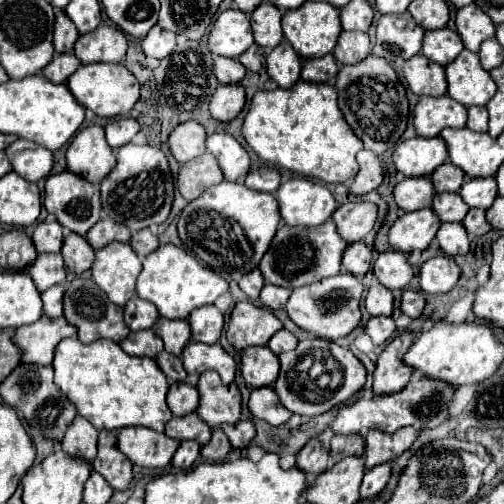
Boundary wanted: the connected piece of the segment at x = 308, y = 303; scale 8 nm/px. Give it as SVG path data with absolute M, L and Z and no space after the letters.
M342 270L334 278L326 278L302 288L294 288L292 296L286 304L286 312L290 320L300 326L302 330L324 338L324 340L338 340L350 334L360 324L360 298L362 298L362 282L360 278Z

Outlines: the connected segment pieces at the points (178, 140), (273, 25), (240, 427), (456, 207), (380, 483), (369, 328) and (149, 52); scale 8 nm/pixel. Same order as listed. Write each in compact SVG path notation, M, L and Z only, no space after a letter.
M182 122L168 136L168 146L172 156L184 164L206 152L204 138L206 130L198 122Z
M268 2L260 4L252 12L250 24L252 24L254 40L260 48L274 48L282 40L280 18L282 18L282 12L276 6L268 4Z
M242 420L242 422L234 424L234 426L226 424L220 430L226 432L232 448L246 448L254 438L254 424L250 420Z
M444 192L444 194L434 196L432 210L440 218L440 222L462 222L462 218L468 212L468 206L464 204L464 200L458 194Z
M392 462L374 466L370 470L366 470L364 480L362 480L362 488L360 488L360 496L362 498L372 498L374 494L378 494L392 478Z
M376 316L376 318L368 320L368 324L364 326L364 332L372 338L374 346L380 346L396 332L396 324L388 316Z
M154 26L150 28L148 36L142 40L142 50L146 56L152 56L152 58L166 58L172 48L176 46L176 34L174 32L168 32L160 26Z

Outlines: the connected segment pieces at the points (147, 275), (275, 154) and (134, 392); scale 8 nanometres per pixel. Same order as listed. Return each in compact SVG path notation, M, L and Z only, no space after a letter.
M162 244L148 258L136 282L136 294L152 302L164 316L188 316L194 308L214 304L220 294L228 290L228 282L200 264L192 254L174 244Z
M298 80L290 90L276 88L274 92L256 92L244 118L242 134L258 158L306 178L338 184L358 174L356 154L362 150L362 142L346 124L338 108L336 88L330 84Z
M64 338L56 346L52 366L58 388L96 430L146 426L164 432L164 424L172 418L166 406L168 380L156 360L130 356L112 340L82 344L76 338Z

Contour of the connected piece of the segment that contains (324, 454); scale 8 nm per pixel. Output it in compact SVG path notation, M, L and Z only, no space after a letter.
M318 436L310 438L306 442L306 446L296 454L296 466L302 468L308 474L318 476L320 472L324 472L328 468L330 462L330 450L322 448L322 442L318 440Z

